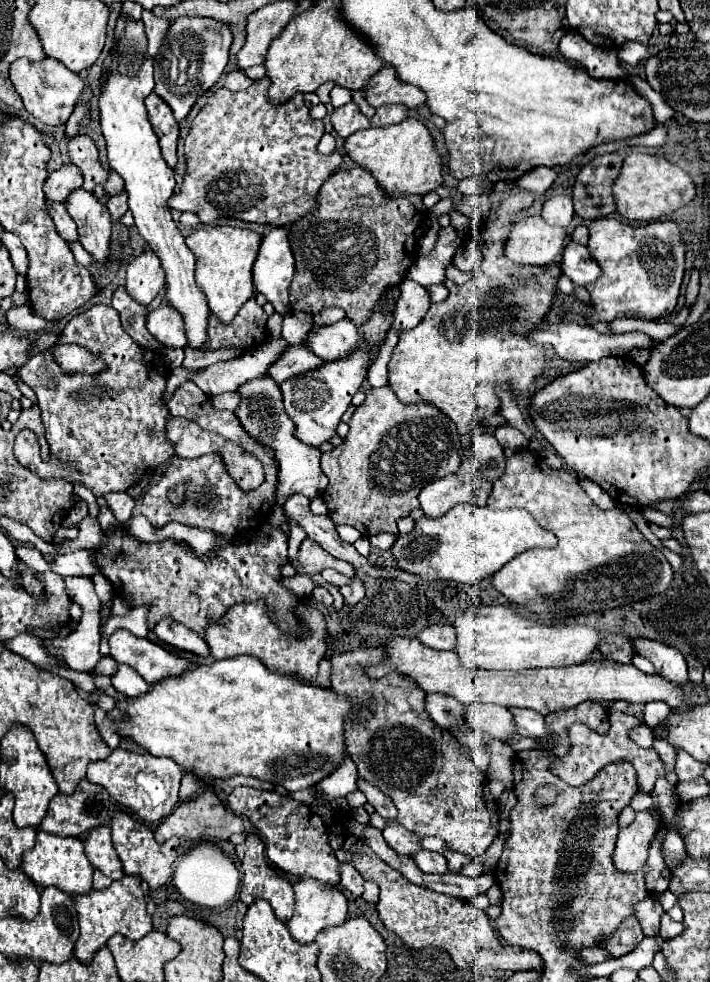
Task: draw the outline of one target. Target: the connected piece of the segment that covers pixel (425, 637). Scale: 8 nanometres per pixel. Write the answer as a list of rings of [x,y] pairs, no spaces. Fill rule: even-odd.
[[[433,624],[419,632],[421,644],[433,650],[453,650],[455,648],[455,630],[449,624]]]

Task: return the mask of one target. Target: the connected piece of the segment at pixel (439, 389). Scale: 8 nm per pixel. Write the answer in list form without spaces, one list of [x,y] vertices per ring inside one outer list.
[[[505,240],[481,244],[485,260],[475,270],[473,284],[467,282],[457,286],[445,280],[449,298],[441,304],[431,304],[425,318],[415,328],[401,332],[401,340],[395,346],[387,366],[389,388],[393,388],[395,396],[403,404],[433,404],[455,422],[459,434],[469,434],[473,430],[471,422],[491,418],[499,412],[495,388],[509,390],[515,396],[527,392],[535,384],[545,364],[545,348],[529,344],[529,332],[543,322],[543,316],[553,304],[559,270],[511,262],[503,256],[503,242]]]

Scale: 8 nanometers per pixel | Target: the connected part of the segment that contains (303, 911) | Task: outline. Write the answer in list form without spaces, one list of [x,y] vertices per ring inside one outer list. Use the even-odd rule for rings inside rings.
[[[305,878],[305,880],[295,882],[295,914],[287,922],[287,928],[297,942],[309,944],[315,940],[315,936],[323,928],[339,926],[345,922],[345,918],[347,918],[347,898],[343,896],[343,892],[333,890],[327,884],[319,884],[313,878]]]

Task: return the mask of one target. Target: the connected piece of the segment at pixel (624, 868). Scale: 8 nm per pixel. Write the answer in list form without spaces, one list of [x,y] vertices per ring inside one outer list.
[[[645,810],[637,812],[637,818],[631,826],[619,830],[613,864],[621,872],[637,872],[645,866],[649,856],[649,844],[659,824],[659,816],[653,810]]]

